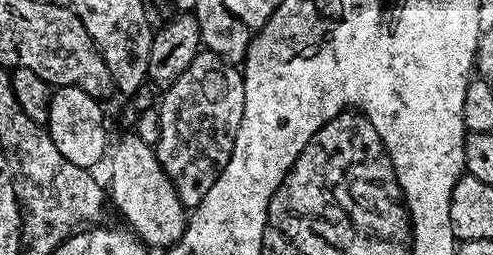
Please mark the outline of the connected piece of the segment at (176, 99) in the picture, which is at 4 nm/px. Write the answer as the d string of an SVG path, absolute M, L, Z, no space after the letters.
M205 49L199 50L198 55L186 68L184 73L180 73L176 81L169 87L165 88L163 97L161 96L160 102L157 104L158 120L160 121L160 137L156 144L156 152L158 154L158 161L163 167L164 173L170 178L175 191L178 194L179 200L186 209L193 209L200 205L200 201L204 201L204 193L208 193L208 189L212 189L212 185L216 185L216 181L220 177L220 173L224 169L224 165L228 165L230 154L234 148L236 141L236 133L240 129L240 121L244 117L244 101L246 94L244 93L244 81L242 80L241 70L235 64L224 61L219 55L213 55L211 51Z

